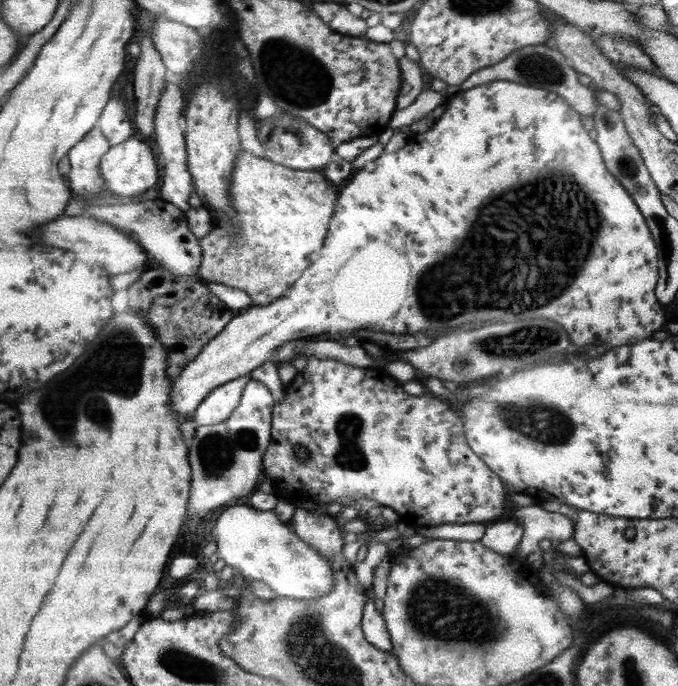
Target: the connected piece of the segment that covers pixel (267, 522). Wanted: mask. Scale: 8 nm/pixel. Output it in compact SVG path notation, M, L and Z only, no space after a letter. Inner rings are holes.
M248 505L229 506L214 521L212 536L220 559L238 568L247 579L266 584L277 595L310 600L334 588L329 560L298 539L290 525L278 520L273 510L258 510Z

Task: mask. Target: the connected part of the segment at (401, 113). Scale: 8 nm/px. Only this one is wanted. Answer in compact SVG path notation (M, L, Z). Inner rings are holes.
M433 89L424 90L417 96L413 104L392 113L389 126L396 131L402 126L410 126L413 122L432 114L434 109L444 105L444 101L446 101L444 92L437 92Z

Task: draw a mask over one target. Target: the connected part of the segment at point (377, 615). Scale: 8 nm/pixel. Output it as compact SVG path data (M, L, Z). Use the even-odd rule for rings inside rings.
M369 598L363 608L361 627L365 639L378 650L393 653L391 638L383 614L376 609L374 598Z

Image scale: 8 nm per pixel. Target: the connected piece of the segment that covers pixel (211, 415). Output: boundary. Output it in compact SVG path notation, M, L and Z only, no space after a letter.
M247 374L217 386L194 411L197 425L217 425L224 422L240 402L243 388L251 378Z

